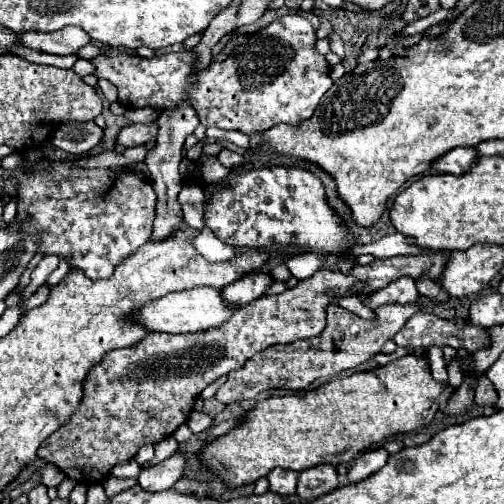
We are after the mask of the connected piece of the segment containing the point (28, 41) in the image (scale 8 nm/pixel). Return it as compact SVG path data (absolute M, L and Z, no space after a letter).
M63 27L51 33L27 31L19 39L23 39L23 45L29 49L55 53L55 55L71 55L71 53L77 53L87 43L91 43L91 37L79 27Z

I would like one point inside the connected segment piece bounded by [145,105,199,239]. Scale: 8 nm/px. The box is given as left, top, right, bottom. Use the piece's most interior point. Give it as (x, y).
(163, 160)

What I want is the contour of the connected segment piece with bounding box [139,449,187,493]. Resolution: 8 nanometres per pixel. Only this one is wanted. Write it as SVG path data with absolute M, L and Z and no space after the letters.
M177 449L171 457L167 457L165 461L161 461L159 465L141 469L139 475L139 485L147 491L165 491L171 489L173 483L177 479L181 479L183 469L185 469L185 461L187 461L187 453Z

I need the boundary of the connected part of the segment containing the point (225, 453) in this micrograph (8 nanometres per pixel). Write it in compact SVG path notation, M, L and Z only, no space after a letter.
M405 355L397 361L381 365L371 371L355 371L349 377L339 377L329 383L323 383L317 389L309 389L295 395L285 397L269 397L257 403L253 411L247 413L245 421L229 431L223 437L217 437L211 445L207 445L201 455L207 467L217 471L231 487L239 487L243 483L253 483L259 477L265 477L271 469L283 467L293 471L305 471L313 465L321 463L349 463L357 459L363 451L381 445L389 437L397 433L417 431L429 425L443 403L453 395L453 387L447 381L435 381L431 375L431 365L427 355Z

